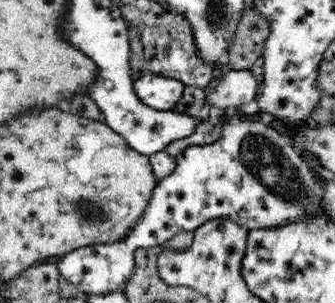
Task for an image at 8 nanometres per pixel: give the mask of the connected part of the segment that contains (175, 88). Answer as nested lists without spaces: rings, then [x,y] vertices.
[[[144,73],[133,81],[137,97],[153,110],[175,109],[184,95],[186,84],[180,80],[154,73]]]

